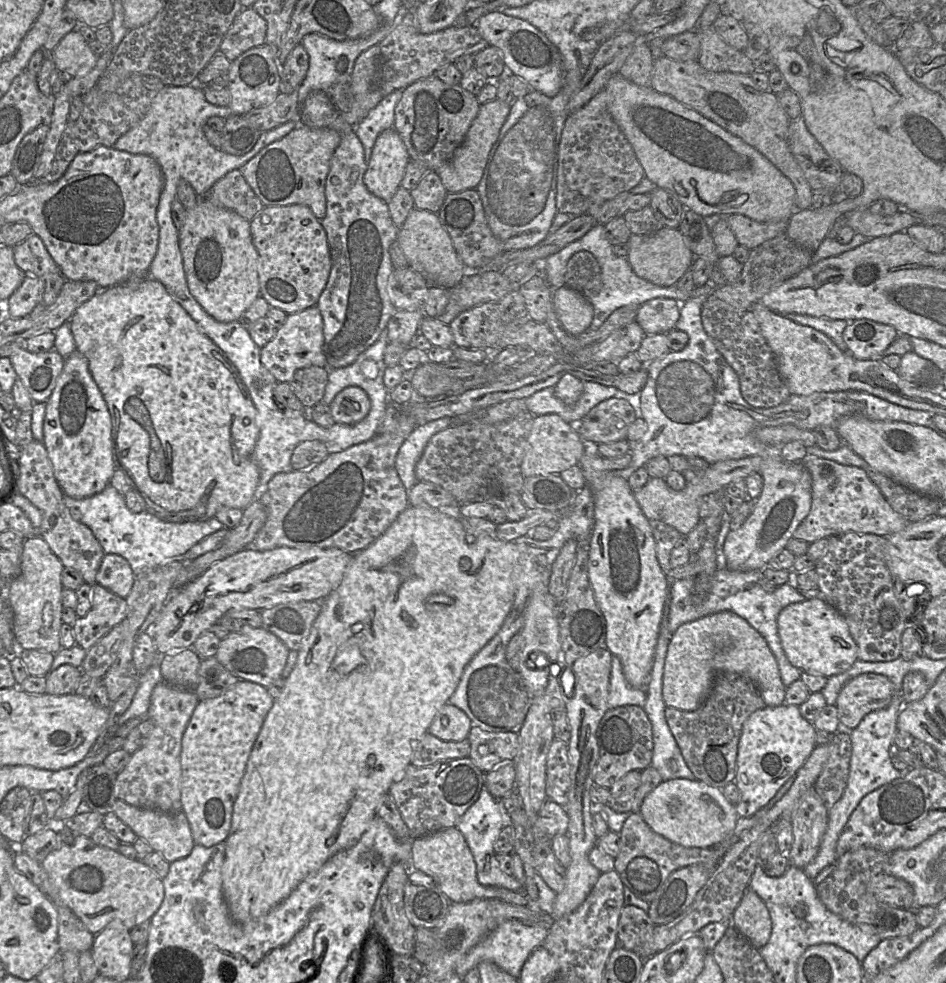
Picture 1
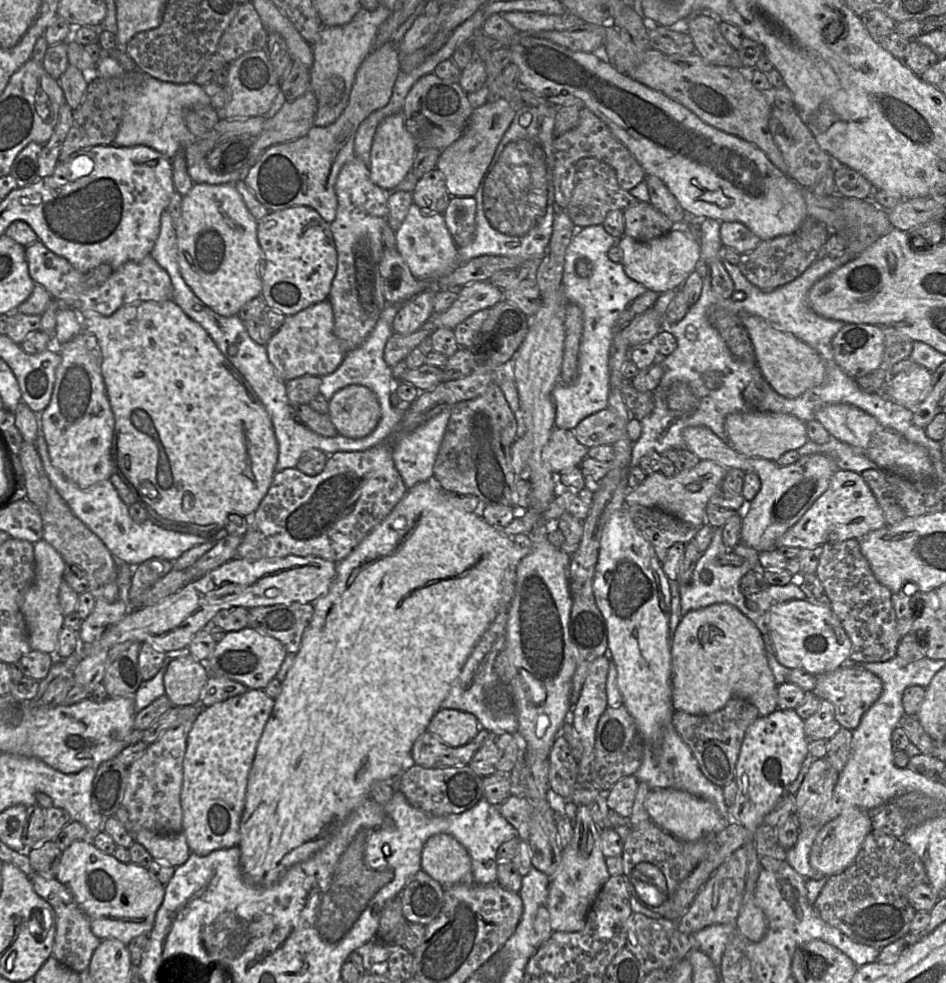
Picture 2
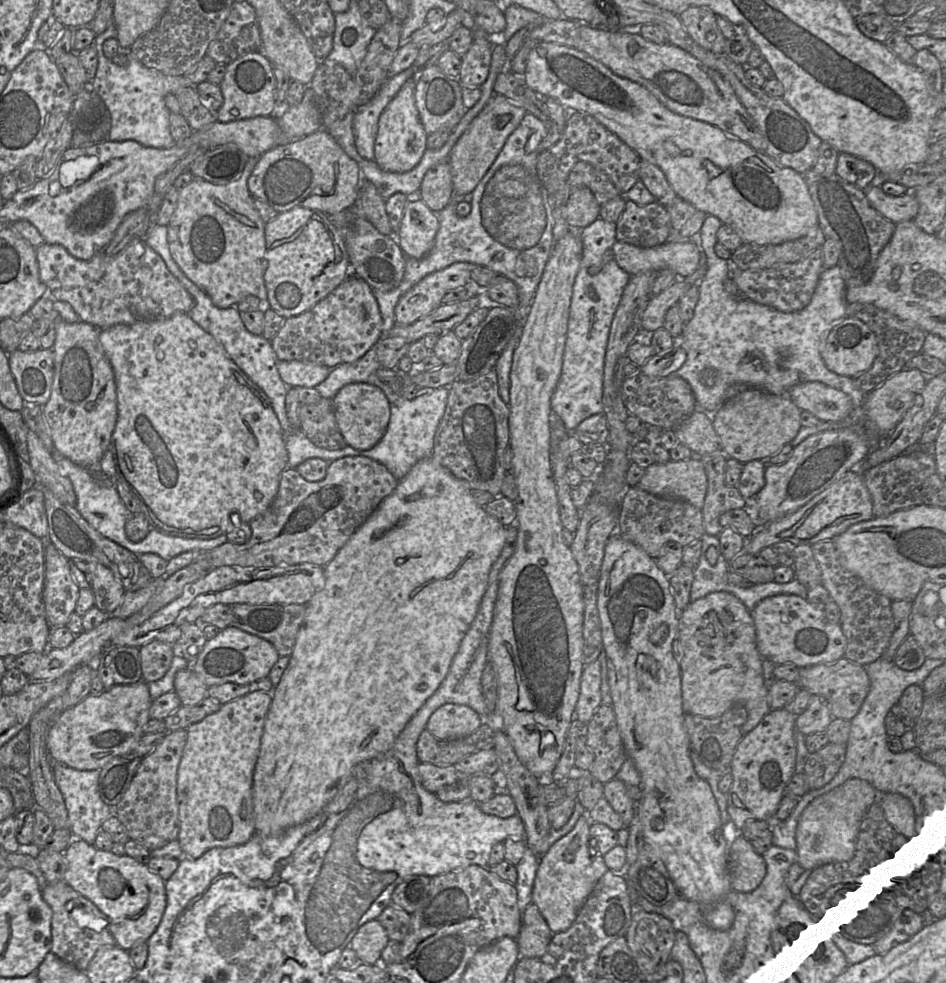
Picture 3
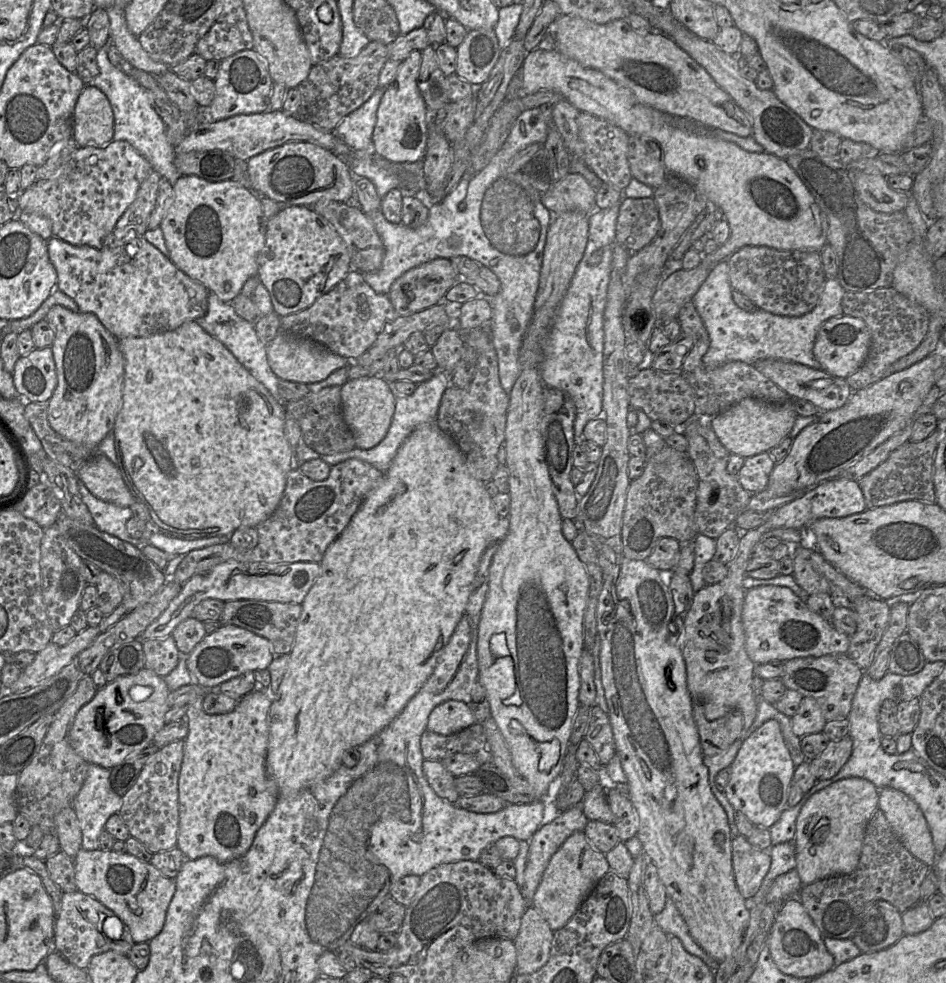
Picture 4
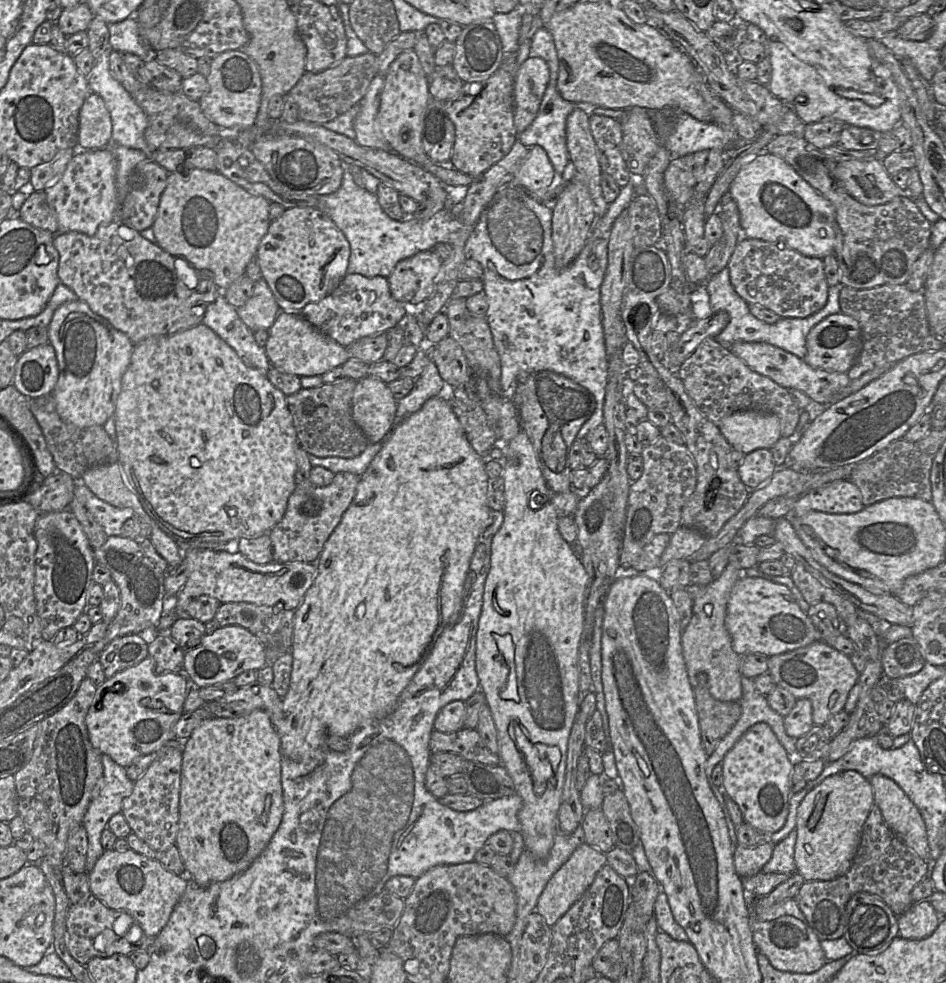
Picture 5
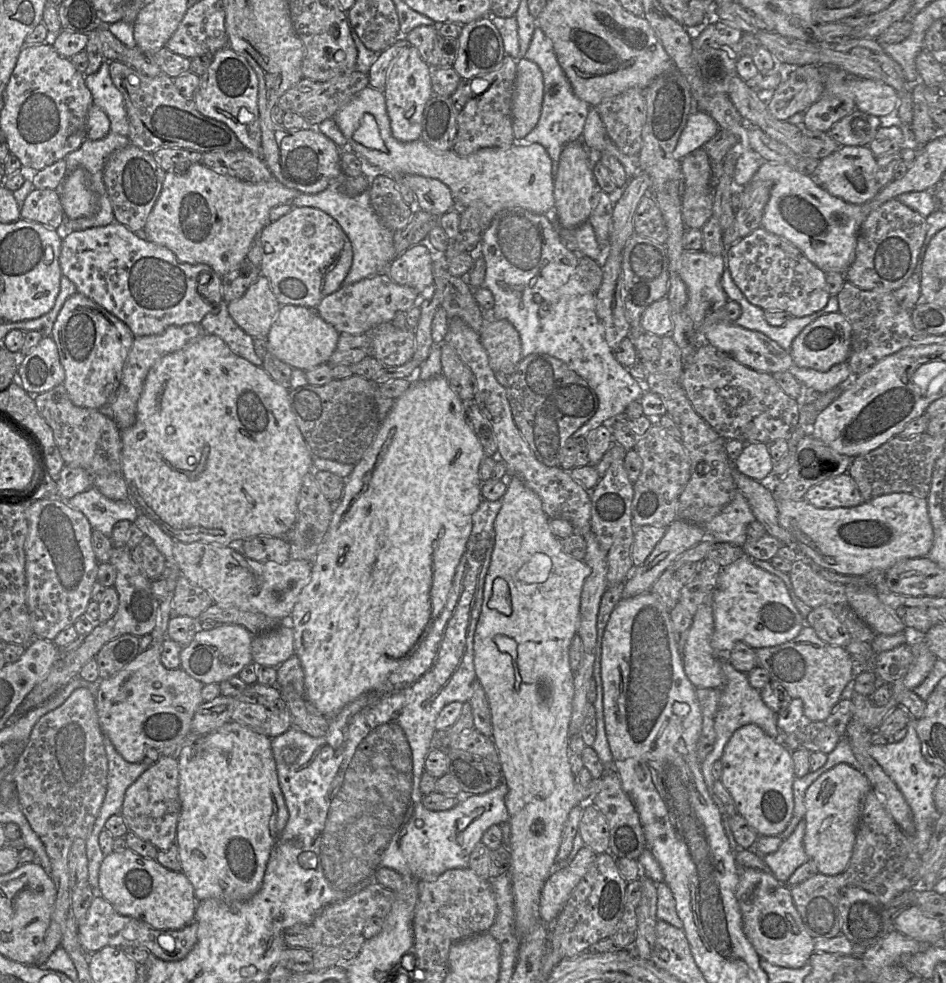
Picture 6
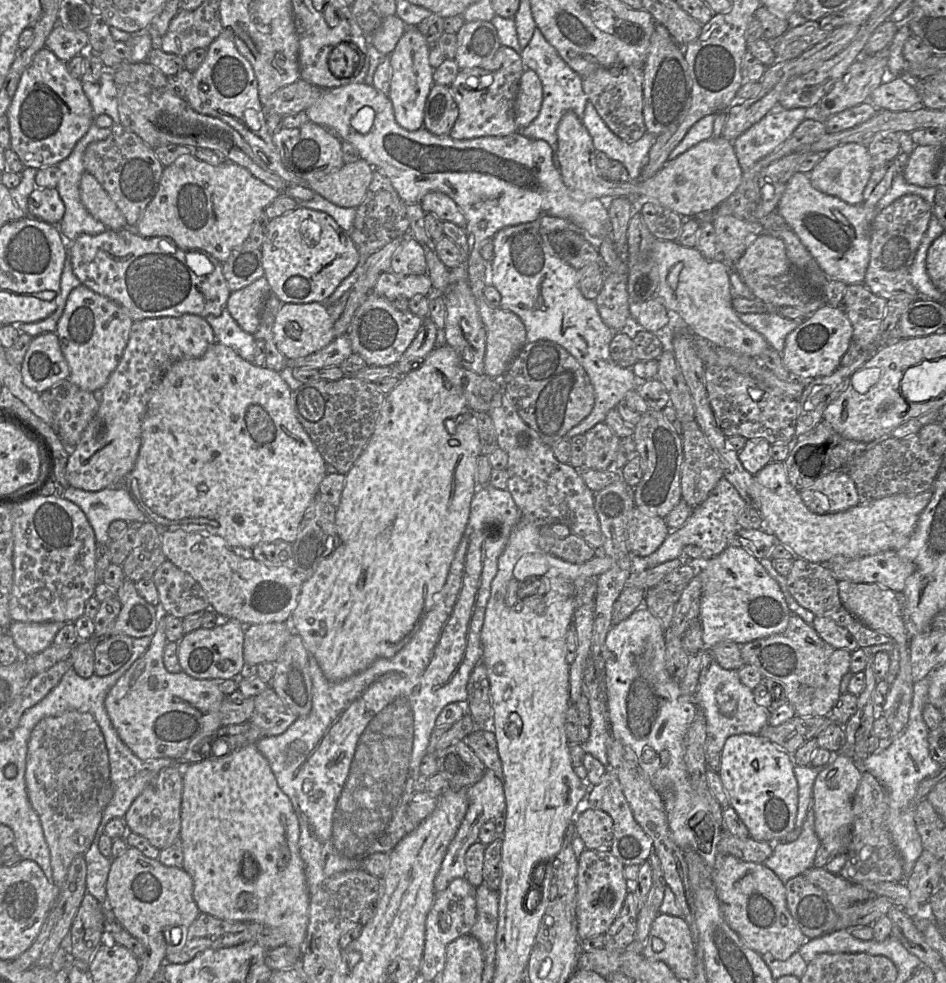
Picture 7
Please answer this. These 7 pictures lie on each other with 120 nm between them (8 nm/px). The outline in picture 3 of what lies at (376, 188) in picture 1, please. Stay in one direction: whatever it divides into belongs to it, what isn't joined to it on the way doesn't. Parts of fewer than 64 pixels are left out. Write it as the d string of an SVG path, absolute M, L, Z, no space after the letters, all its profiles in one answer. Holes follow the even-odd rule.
M416 79L407 80L380 115L374 143L374 160L389 172L404 173L413 169L421 160L428 134L420 120L415 104Z

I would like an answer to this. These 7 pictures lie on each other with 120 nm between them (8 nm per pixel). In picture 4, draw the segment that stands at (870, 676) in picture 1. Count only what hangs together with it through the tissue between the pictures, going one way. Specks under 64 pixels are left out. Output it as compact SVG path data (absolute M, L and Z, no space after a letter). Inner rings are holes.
M831 654L821 657L802 657L787 660L783 665L781 680L787 689L795 690L803 697L812 697L819 703L826 721L848 718L851 704L864 671L846 654Z

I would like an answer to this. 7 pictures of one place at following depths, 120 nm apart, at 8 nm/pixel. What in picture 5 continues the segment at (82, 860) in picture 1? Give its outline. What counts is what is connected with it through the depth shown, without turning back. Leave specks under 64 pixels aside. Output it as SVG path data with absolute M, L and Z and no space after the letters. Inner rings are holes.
M131 848L126 851L104 850L93 870L88 873L92 895L110 909L129 914L149 937L156 937L167 924L174 907L187 888L188 880L190 880L188 875L184 876L167 870L155 858L147 858Z

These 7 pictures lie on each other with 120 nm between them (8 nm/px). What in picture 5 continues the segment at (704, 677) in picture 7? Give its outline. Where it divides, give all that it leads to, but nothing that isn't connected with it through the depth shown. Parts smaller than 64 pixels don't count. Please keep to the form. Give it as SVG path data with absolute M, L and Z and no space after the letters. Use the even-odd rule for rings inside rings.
M742 676L741 678L741 685L742 685L742 697L739 700L739 704L741 706L741 716L738 719L738 721L735 723L735 725L732 727L732 729L721 739L721 741L719 742L719 744L716 746L715 750L712 752L712 754L710 754L707 757L706 763L705 763L705 772L706 772L706 777L708 779L709 782L709 786L714 794L714 797L716 798L716 800L718 801L723 814L724 814L724 818L726 820L726 824L727 824L727 828L728 828L728 832L729 832L729 837L730 837L730 841L731 844L733 846L733 851L734 851L734 847L737 846L737 837L736 837L736 830L735 830L735 826L734 823L731 819L728 807L726 805L725 802L725 798L723 793L720 792L720 788L717 787L713 781L712 781L712 771L714 769L714 767L718 764L721 763L725 757L725 755L727 754L727 752L734 746L734 744L739 740L739 738L753 725L755 725L756 723L761 723L764 722L766 724L768 724L772 731L774 732L774 734L776 735L777 739L779 740L779 742L782 744L782 746L785 748L786 752L792 756L793 758L796 758L797 762L801 759L799 759L798 755L797 755L797 750L796 750L796 739L790 737L784 728L784 717L782 717L780 714L778 714L776 711L774 711L770 705L767 702L766 696L764 696L763 694L761 694L757 688L755 687L754 684L754 680L750 679L748 677Z

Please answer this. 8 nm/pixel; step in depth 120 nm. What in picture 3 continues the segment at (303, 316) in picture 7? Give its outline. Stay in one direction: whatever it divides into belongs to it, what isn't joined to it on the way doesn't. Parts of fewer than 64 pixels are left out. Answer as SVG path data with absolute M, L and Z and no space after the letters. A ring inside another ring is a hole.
M277 360L277 369L288 387L316 387L329 375L331 369L312 362Z

